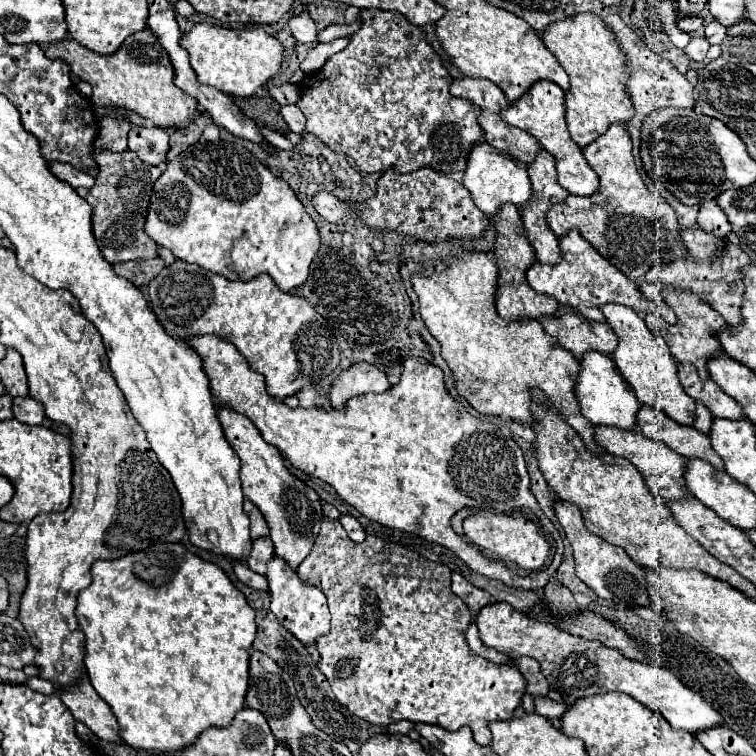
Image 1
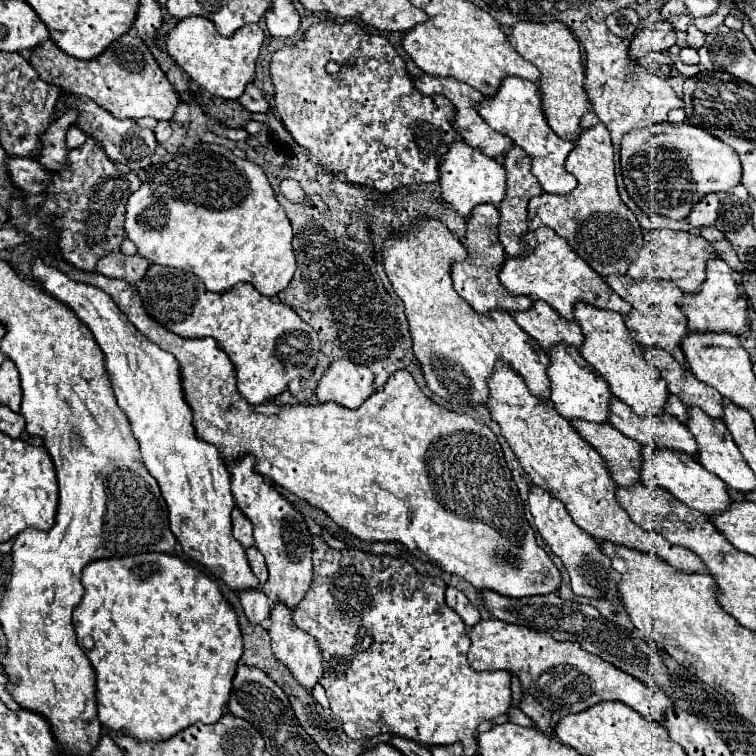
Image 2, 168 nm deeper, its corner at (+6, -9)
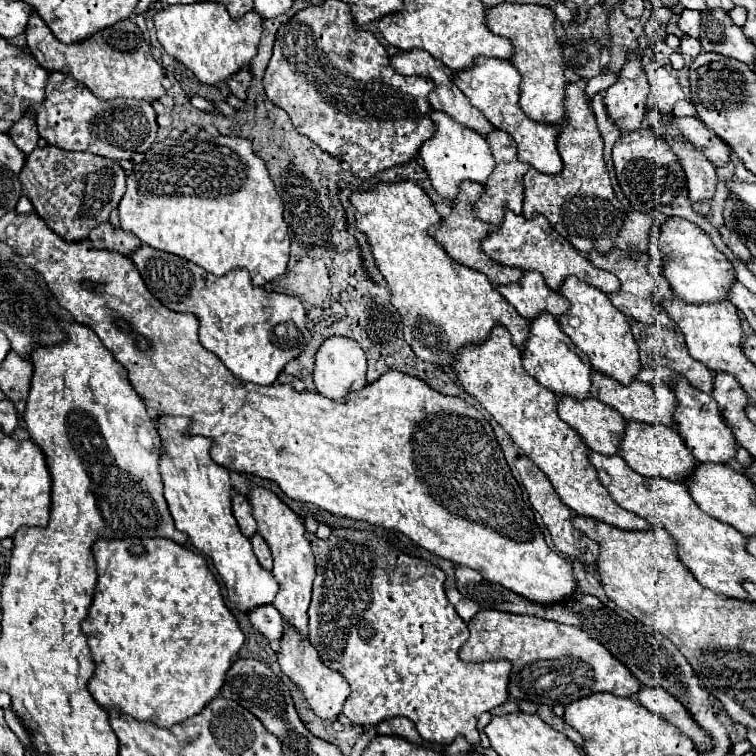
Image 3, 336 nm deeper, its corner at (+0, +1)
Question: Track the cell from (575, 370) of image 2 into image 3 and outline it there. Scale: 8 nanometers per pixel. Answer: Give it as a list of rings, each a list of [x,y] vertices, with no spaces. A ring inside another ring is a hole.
[[[542,312],[534,320],[530,320],[530,334],[526,342],[522,344],[522,366],[524,370],[534,376],[542,386],[552,390],[558,396],[574,396],[578,400],[588,398],[590,394],[590,360],[584,352],[578,352],[578,348],[570,342],[570,338],[560,330],[556,318],[548,312]]]

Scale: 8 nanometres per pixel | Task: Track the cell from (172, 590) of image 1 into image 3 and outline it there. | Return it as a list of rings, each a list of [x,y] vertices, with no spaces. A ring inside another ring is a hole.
[[[170,538],[96,540],[92,546],[98,580],[82,632],[88,636],[96,672],[88,690],[102,708],[126,712],[136,720],[154,720],[168,728],[198,714],[222,688],[232,658],[244,644],[234,614],[224,606],[220,586],[204,556]]]

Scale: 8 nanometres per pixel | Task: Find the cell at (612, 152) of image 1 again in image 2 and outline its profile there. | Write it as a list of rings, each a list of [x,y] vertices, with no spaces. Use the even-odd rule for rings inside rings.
[[[596,124],[582,132],[572,154],[566,158],[566,170],[576,176],[578,188],[568,196],[542,194],[528,204],[528,228],[552,228],[566,238],[576,254],[590,264],[600,276],[628,274],[628,262],[640,254],[640,240],[644,240],[642,224],[634,212],[622,202],[614,174],[614,148],[604,124]]]

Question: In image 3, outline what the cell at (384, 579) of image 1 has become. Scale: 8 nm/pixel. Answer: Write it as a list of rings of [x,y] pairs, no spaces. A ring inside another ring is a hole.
[[[334,528],[328,540],[320,540],[316,536],[310,538],[316,558],[316,578],[308,608],[308,638],[320,658],[332,670],[340,672],[352,688],[342,714],[356,726],[376,726],[386,718],[406,716],[414,722],[418,734],[426,742],[446,746],[462,734],[470,744],[478,744],[480,734],[476,730],[476,722],[480,714],[508,700],[510,662],[488,660],[470,664],[458,658],[458,650],[470,632],[444,594],[444,572],[440,568],[414,556],[386,556],[390,552],[388,544],[372,530],[366,530],[366,534],[358,532],[354,540],[348,534],[352,534],[348,528]]]

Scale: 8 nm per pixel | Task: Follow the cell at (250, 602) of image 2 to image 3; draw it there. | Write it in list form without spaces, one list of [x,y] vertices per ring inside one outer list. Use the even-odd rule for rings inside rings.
[[[266,604],[262,608],[256,608],[248,614],[250,624],[256,628],[256,632],[260,632],[270,644],[276,644],[276,640],[282,638],[284,634],[284,620],[280,616],[280,612],[272,606]]]

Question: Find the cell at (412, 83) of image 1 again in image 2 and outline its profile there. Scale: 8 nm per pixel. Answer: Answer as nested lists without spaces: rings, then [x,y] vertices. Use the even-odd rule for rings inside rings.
[[[316,22],[304,36],[304,40],[300,40],[294,46],[286,46],[282,50],[278,50],[272,56],[270,62],[270,74],[274,80],[274,114],[282,120],[282,124],[286,126],[286,130],[292,134],[292,138],[296,140],[296,144],[300,144],[302,148],[306,148],[312,156],[316,156],[318,164],[324,166],[328,172],[332,174],[344,174],[344,178],[348,182],[354,184],[364,184],[370,186],[378,192],[392,192],[398,190],[402,186],[412,186],[412,184],[424,184],[424,182],[436,182],[440,178],[440,166],[438,162],[442,162],[444,154],[448,152],[448,146],[452,142],[456,142],[456,130],[452,128],[452,118],[456,116],[456,110],[452,106],[452,102],[448,102],[448,98],[444,96],[424,96],[416,90],[414,86],[414,76],[410,76],[406,62],[402,60],[402,56],[396,52],[396,48],[388,42],[388,38],[380,36],[380,34],[372,34],[368,32],[364,26],[356,24],[356,22],[344,22],[344,24],[334,24],[334,22]],[[354,58],[354,64],[348,64],[348,60]],[[334,60],[340,64],[340,72],[338,74],[328,74],[326,72],[326,62]]]

